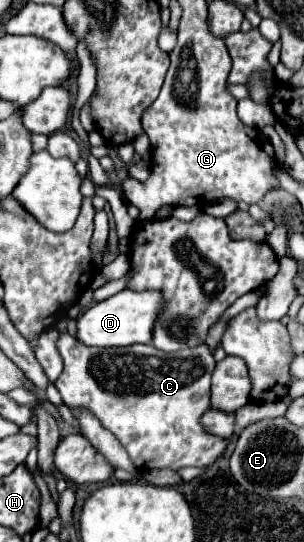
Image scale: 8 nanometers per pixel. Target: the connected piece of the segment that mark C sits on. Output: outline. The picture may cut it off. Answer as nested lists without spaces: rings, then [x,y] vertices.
[[[61,334],[57,342],[63,356],[63,374],[55,380],[63,402],[69,408],[89,408],[101,424],[115,434],[115,438],[129,452],[133,466],[139,470],[171,468],[181,470],[187,466],[211,466],[229,446],[229,438],[217,438],[201,426],[201,414],[209,410],[211,402],[211,374],[215,370],[215,358],[207,344],[185,348],[177,352],[161,352],[151,344],[133,344],[125,348],[97,348],[81,346],[71,334]]]

